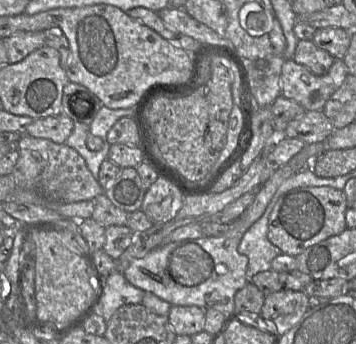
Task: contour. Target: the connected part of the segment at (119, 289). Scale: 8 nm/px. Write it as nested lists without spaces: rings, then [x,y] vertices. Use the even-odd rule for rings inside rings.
[[[114,269],[105,277],[103,294],[96,313],[99,313],[106,323],[122,306],[141,304],[145,292],[131,285],[123,276],[123,272]]]

